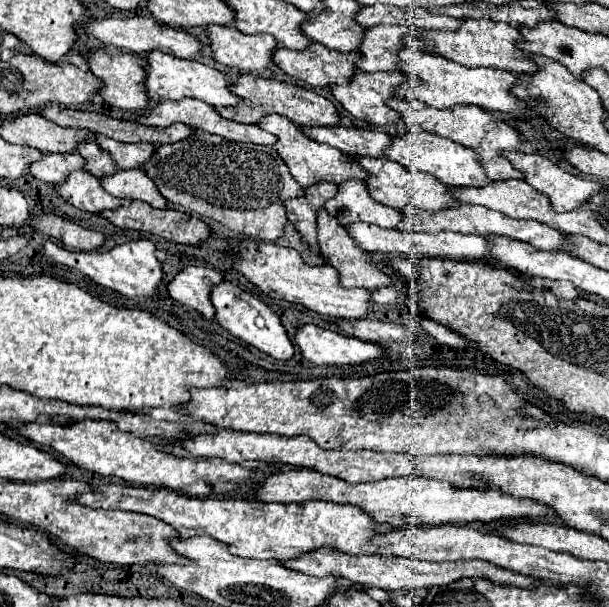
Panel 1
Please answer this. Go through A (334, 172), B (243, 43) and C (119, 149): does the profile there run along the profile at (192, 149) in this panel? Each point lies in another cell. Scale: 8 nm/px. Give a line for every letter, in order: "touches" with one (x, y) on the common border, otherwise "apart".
A: touches (288, 168)
B: apart
C: touches (149, 157)

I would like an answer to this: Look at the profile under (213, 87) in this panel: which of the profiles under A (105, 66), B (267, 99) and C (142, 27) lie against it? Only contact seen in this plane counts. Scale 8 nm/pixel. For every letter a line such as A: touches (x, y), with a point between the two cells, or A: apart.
A: touches (145, 77)
B: touches (236, 95)
C: touches (169, 53)

